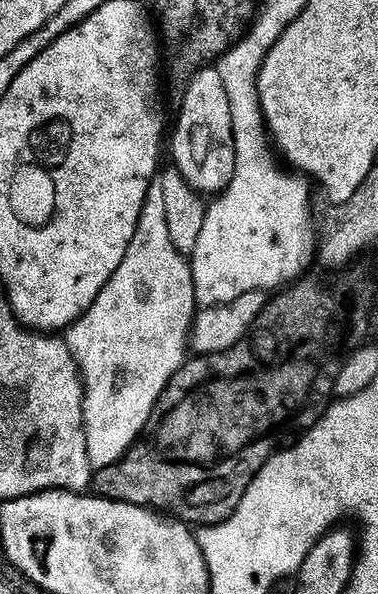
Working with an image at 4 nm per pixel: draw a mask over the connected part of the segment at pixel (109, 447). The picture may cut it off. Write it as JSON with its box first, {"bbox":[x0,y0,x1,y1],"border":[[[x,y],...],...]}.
{"bbox":[67,194,196,471],"border":[[[152,194],[143,207],[139,229],[129,246],[125,262],[121,262],[117,274],[113,274],[105,290],[101,290],[91,309],[71,325],[67,336],[84,379],[87,449],[92,467],[96,471],[115,465],[121,457],[127,455],[130,448],[134,448],[136,440],[147,431],[155,409],[159,407],[159,401],[164,399],[164,393],[180,375],[188,359],[187,348],[189,352],[191,329],[196,315],[195,275],[191,269],[191,260],[179,252],[170,236],[165,200]]]}

